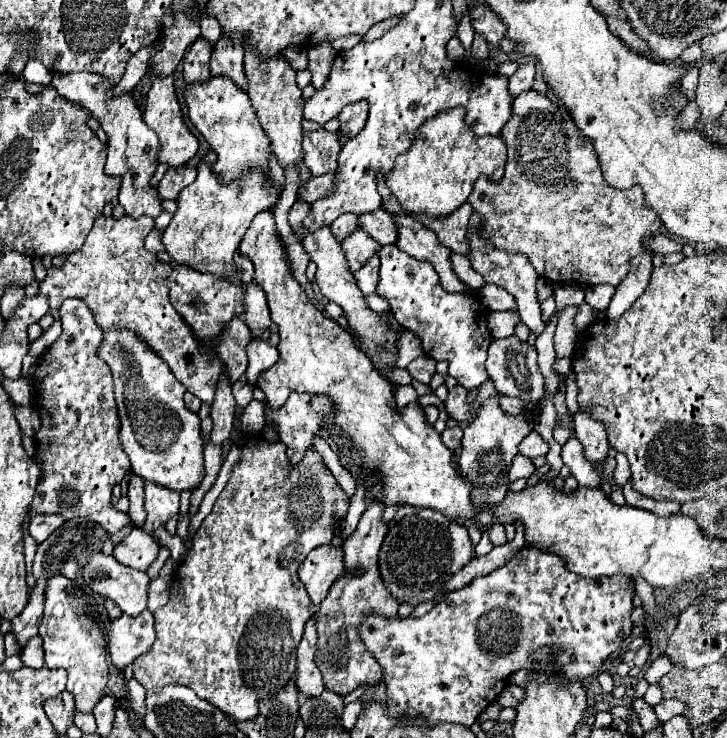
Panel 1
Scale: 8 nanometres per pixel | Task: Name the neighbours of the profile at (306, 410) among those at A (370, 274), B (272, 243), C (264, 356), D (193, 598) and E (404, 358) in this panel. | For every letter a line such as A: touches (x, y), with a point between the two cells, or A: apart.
A: apart
B: touches (304, 392)
C: apart
D: touches (288, 458)
E: apart

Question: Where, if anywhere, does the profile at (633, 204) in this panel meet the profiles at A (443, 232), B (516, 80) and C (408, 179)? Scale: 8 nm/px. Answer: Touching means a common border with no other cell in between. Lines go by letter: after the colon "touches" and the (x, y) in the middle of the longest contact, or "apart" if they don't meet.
A: touches (471, 205)
B: touches (522, 92)
C: touches (487, 175)

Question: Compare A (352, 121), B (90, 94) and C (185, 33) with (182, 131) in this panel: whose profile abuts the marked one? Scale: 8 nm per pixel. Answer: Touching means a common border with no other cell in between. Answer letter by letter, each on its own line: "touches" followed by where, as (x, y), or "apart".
A: apart
B: touches (156, 135)
C: touches (162, 75)

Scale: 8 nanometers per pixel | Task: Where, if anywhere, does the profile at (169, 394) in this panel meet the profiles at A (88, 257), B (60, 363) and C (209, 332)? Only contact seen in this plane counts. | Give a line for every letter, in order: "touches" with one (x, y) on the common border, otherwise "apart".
A: touches (152, 351)
B: touches (115, 401)
C: apart

